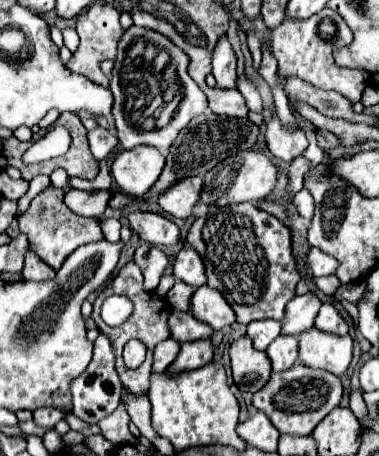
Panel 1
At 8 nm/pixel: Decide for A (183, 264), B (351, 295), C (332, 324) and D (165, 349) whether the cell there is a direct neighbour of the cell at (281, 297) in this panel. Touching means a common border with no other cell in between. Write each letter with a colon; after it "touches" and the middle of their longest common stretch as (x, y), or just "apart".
A: touches (201, 259)
B: apart
C: apart
D: apart

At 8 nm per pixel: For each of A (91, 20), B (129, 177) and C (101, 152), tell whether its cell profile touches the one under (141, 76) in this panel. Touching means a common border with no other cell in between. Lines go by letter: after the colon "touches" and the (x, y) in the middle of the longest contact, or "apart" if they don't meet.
A: touches (117, 44)
B: touches (147, 145)
C: touches (116, 136)

